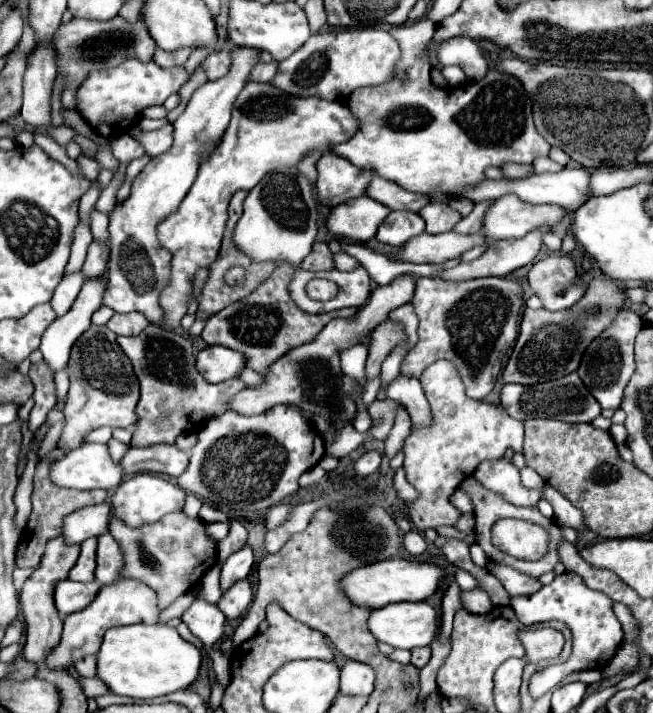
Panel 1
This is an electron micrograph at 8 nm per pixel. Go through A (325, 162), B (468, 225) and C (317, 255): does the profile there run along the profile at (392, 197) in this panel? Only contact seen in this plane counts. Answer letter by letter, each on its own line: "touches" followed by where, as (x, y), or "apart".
A: touches (368, 184)
B: apart
C: apart

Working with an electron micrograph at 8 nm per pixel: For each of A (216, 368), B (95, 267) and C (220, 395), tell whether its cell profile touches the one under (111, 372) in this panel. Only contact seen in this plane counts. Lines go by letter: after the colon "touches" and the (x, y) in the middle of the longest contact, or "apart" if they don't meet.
A: apart
B: apart
C: touches (134, 373)

